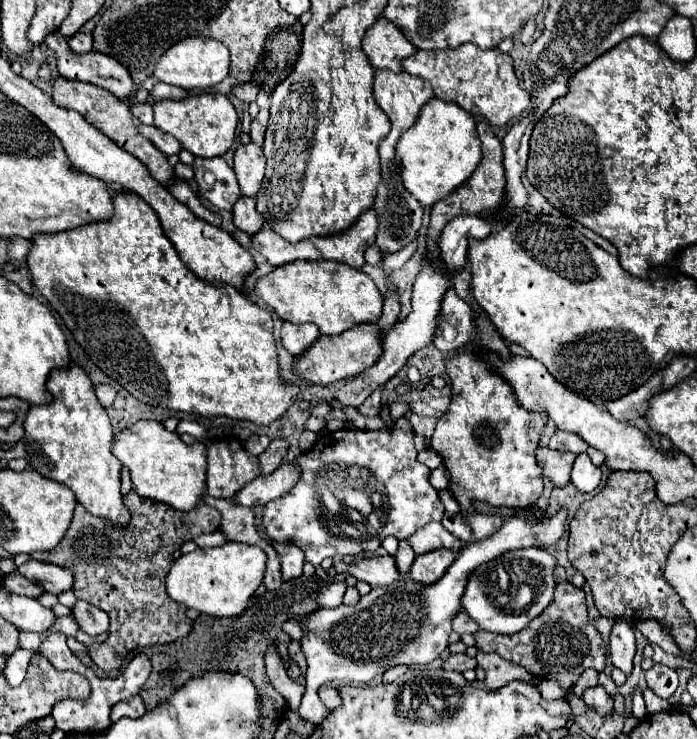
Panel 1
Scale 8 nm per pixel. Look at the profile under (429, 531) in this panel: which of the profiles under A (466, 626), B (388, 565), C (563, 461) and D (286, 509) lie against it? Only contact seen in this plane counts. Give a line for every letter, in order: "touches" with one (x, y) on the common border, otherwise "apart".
A: apart
B: apart
C: apart
D: touches (421, 526)

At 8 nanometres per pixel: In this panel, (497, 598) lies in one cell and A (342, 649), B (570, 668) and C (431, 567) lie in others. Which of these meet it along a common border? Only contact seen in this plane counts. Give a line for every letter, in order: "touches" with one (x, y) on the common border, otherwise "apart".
A: touches (492, 561)
B: touches (527, 624)
C: apart

